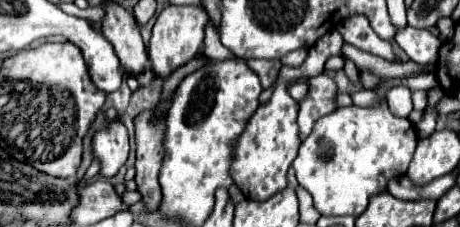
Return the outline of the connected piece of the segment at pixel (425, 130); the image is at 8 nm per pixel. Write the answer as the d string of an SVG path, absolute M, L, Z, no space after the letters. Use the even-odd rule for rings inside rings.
M434 101L428 103L428 113L426 113L424 119L416 125L418 139L426 139L426 137L430 137L430 135L436 131L436 113L432 111L432 105L434 105Z

